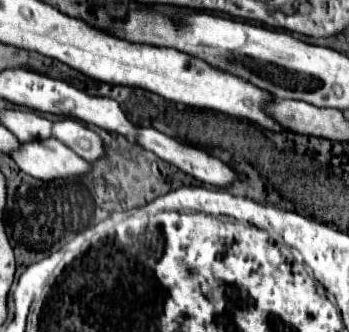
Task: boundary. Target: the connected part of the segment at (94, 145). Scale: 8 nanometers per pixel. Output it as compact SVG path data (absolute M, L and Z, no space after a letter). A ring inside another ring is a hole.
M62 119L54 123L54 137L76 151L86 161L98 161L104 157L106 149L98 133L88 129L84 123L76 119Z

